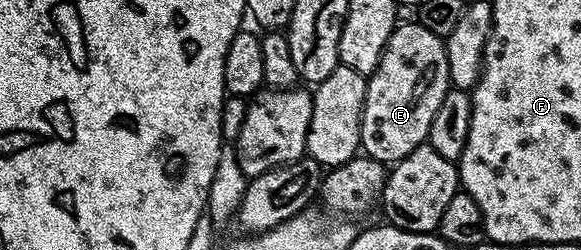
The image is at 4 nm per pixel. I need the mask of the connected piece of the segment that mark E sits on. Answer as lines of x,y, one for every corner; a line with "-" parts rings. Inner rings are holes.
419,21
411,22
397,25
390,41
386,41
386,49
378,65
372,70
372,74
367,76
368,88
360,122
360,145
367,158
385,165
402,161
402,157
414,153
414,149
425,146
434,113
438,113
438,105
442,105
446,93
450,90
444,39
430,33
430,29
426,29

